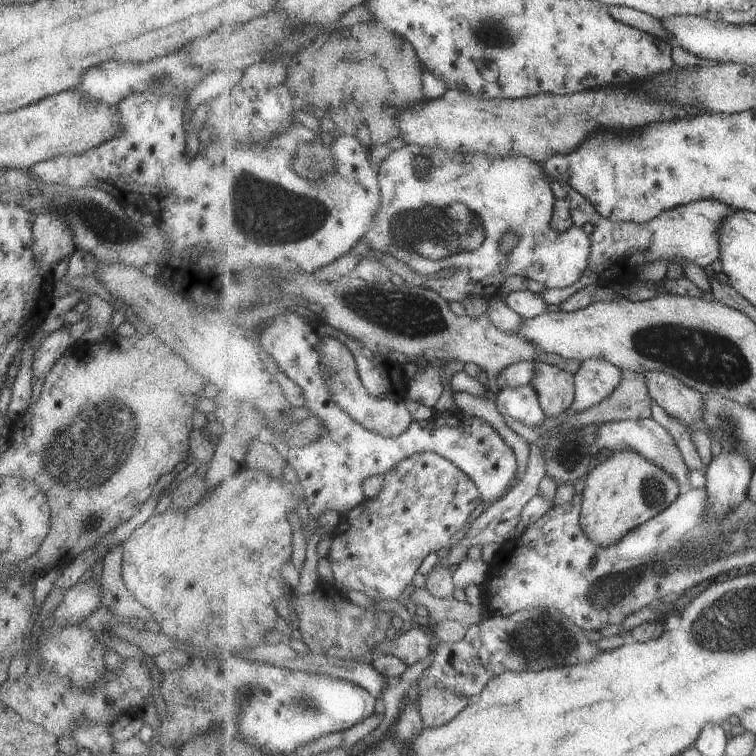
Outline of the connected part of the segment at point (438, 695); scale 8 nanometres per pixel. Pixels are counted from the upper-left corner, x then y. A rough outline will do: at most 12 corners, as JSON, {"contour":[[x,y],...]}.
{"contour":[[444,688],[420,695],[425,728],[452,722],[474,701]]}

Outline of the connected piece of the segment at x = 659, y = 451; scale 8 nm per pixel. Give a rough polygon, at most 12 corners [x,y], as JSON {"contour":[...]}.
{"contour":[[651,419],[604,423],[599,450],[634,450],[694,489],[678,440]]}

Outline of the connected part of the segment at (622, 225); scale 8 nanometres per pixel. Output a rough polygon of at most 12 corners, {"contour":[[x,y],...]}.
{"contour":[[698,200],[647,223],[604,218],[576,284],[547,288],[564,304],[594,284],[639,285],[640,268],[724,254],[736,208]]}

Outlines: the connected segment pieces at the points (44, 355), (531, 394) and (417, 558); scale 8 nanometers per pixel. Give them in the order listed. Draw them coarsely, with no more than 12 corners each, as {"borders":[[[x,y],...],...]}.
{"borders":[[[70,325],[49,333],[36,352],[33,380],[45,378],[77,342]],[[531,384],[502,388],[496,408],[528,426],[548,418]],[[438,452],[343,515],[335,586],[401,599],[483,502]]]}

